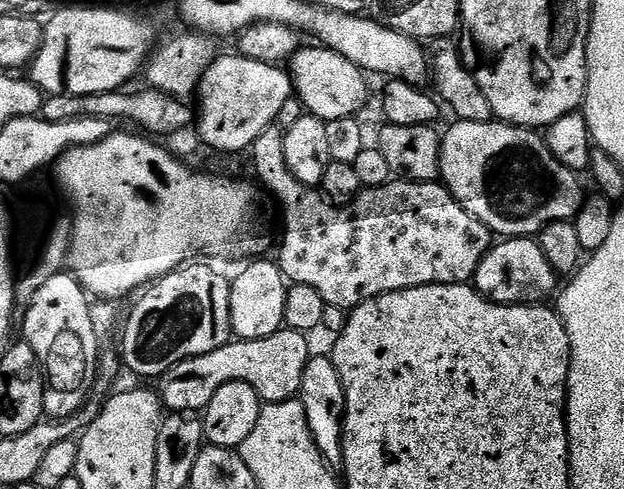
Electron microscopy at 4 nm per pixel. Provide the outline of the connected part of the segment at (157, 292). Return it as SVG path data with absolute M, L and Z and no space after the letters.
M190 261L156 280L134 305L125 323L119 359L135 374L156 380L179 365L179 361L211 353L230 343L233 335L230 280L201 262L205 261Z

